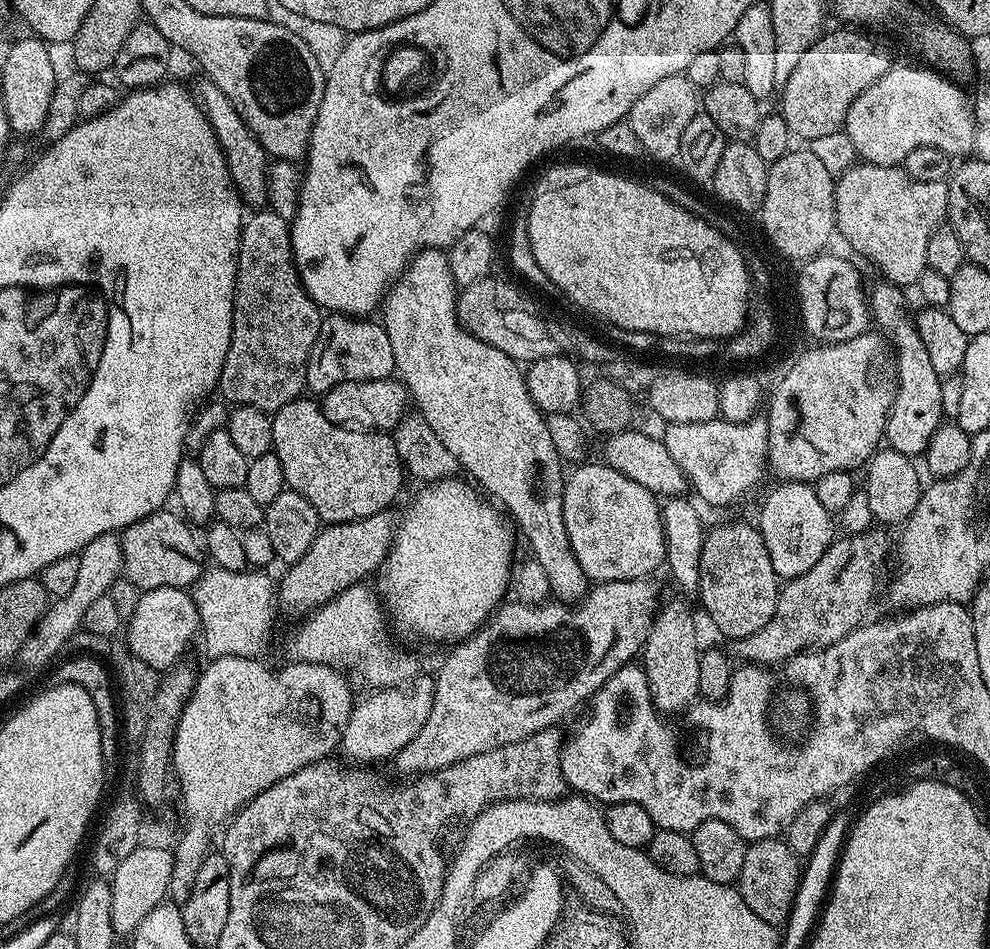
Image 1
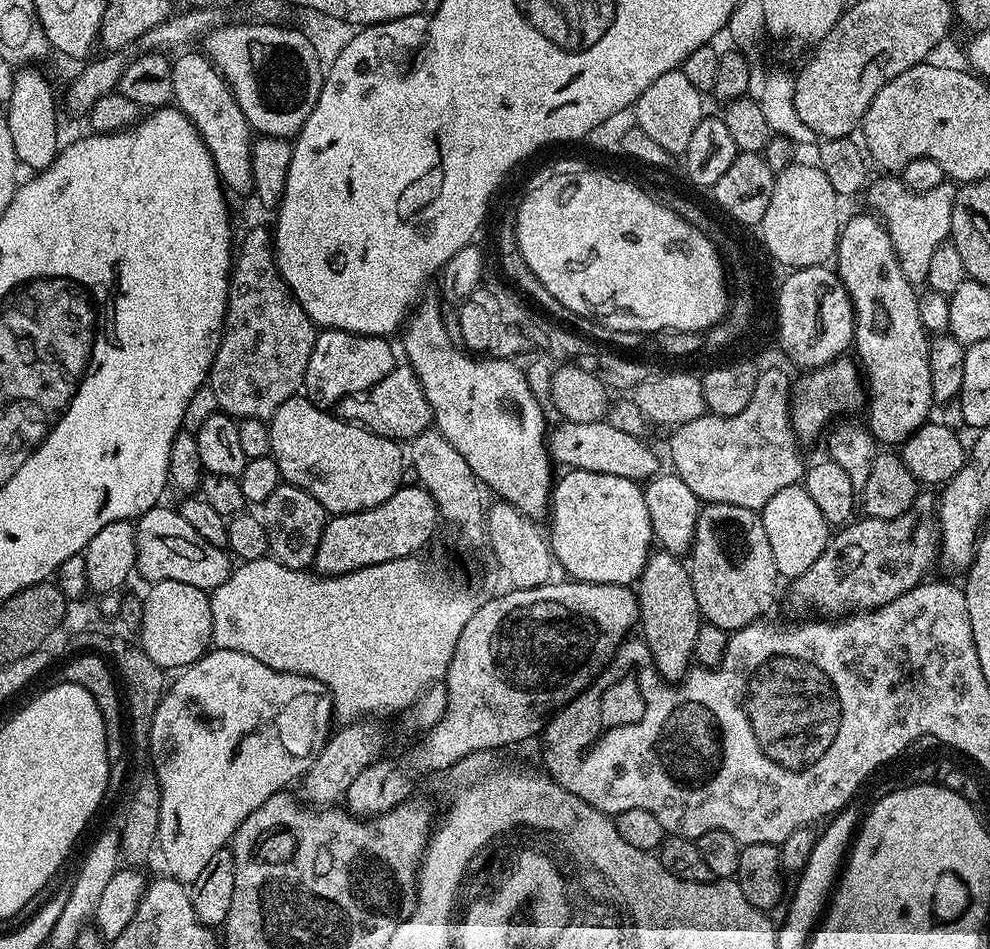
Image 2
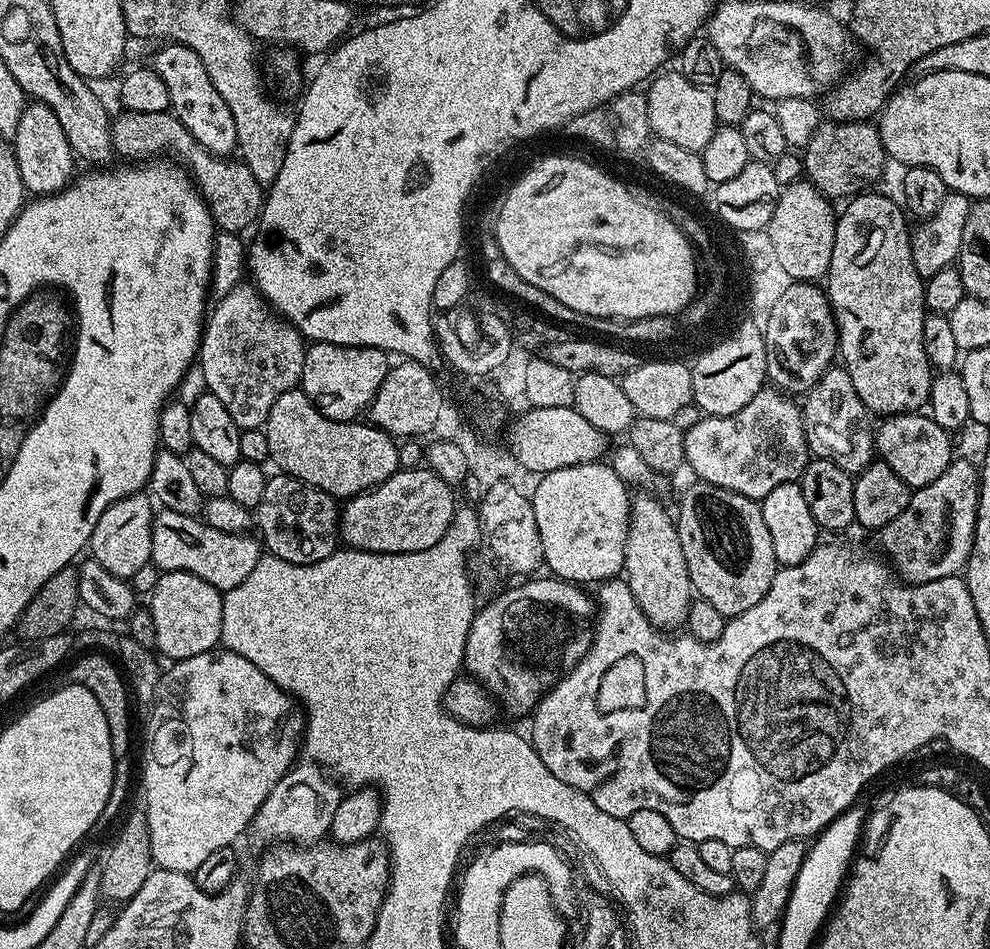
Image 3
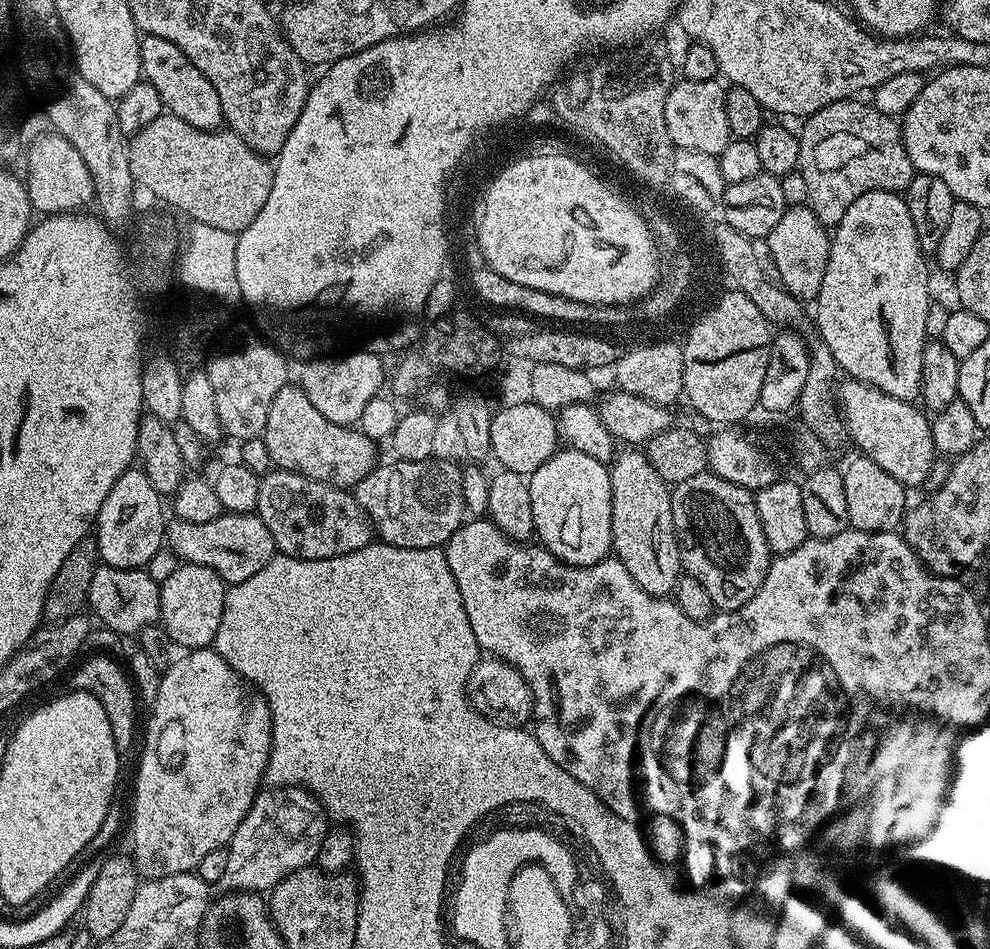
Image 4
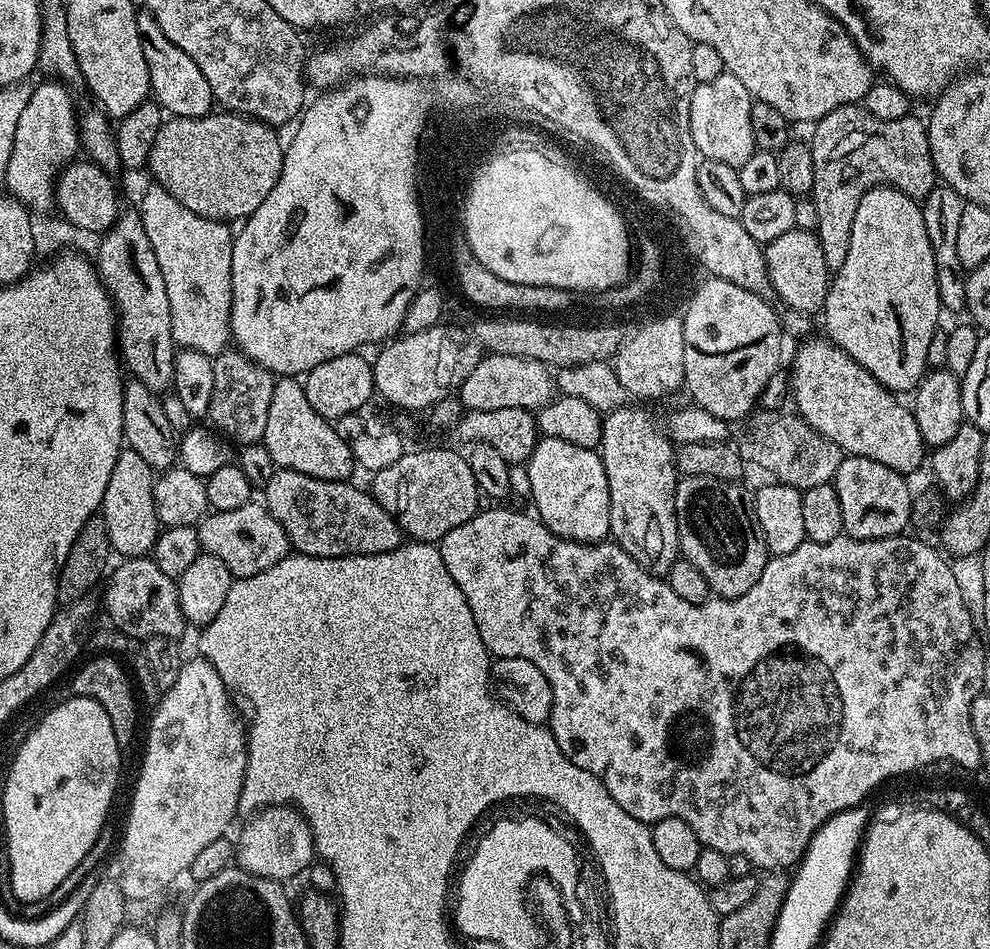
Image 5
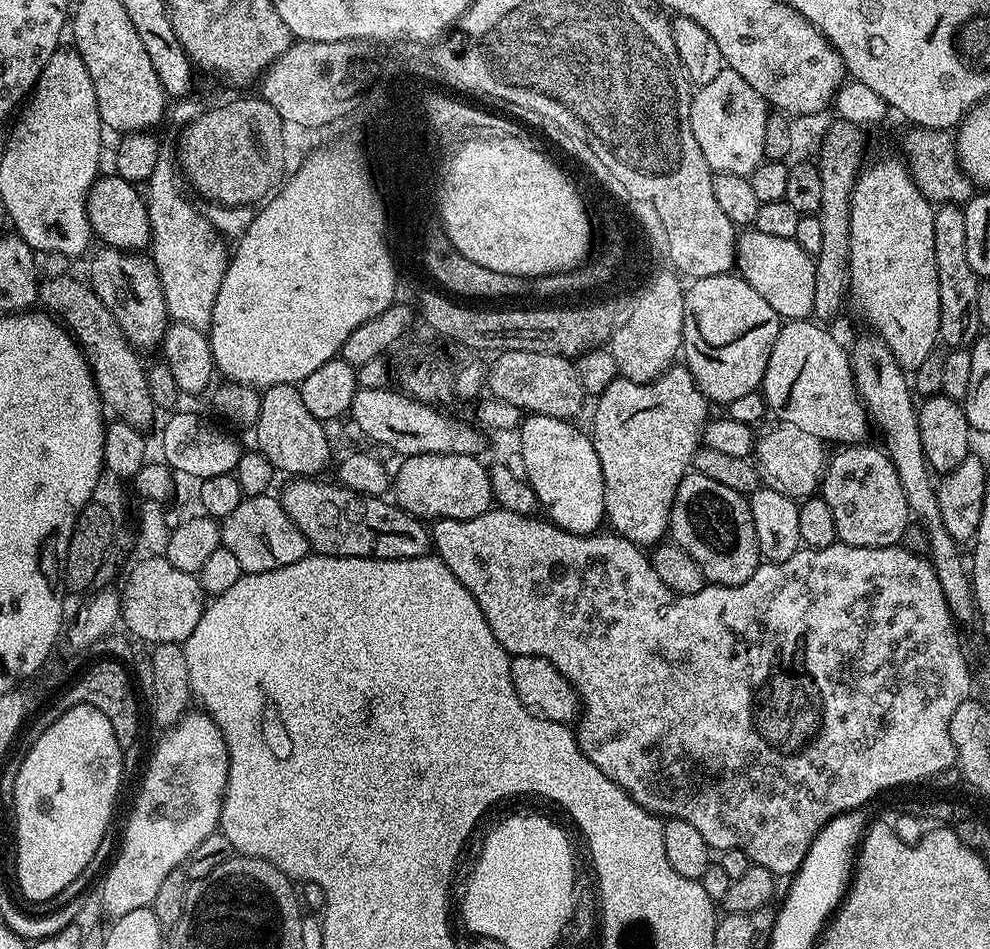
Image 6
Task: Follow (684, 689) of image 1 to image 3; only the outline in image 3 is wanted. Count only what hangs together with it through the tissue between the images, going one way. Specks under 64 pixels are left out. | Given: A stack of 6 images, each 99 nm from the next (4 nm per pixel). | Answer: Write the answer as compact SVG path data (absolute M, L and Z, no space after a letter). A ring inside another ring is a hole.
M640 494L630 504L628 517L628 537L626 538L626 550L624 551L624 570L630 590L634 594L634 602L646 614L646 618L654 627L661 630L676 630L688 619L688 607L694 599L694 589L690 582L690 574L686 570L686 554L682 554L682 542L678 538L678 530L673 517L655 500L652 494Z

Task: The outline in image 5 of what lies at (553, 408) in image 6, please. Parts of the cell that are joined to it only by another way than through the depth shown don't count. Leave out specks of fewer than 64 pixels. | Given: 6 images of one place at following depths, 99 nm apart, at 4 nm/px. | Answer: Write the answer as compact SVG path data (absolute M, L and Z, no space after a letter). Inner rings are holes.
M489 353L483 355L476 368L458 389L458 399L467 411L489 412L496 409L526 408L539 410L551 401L555 393L555 379L551 369L536 359L516 355ZM496 385L504 391L496 392Z

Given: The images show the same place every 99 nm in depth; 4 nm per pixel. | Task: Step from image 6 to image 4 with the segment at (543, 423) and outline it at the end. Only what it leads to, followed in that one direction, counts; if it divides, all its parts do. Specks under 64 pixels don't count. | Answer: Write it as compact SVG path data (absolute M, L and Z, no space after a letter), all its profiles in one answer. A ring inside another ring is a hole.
M572 447L557 450L527 477L533 511L534 536L554 553L563 564L590 566L609 559L612 552L612 473L609 465Z

